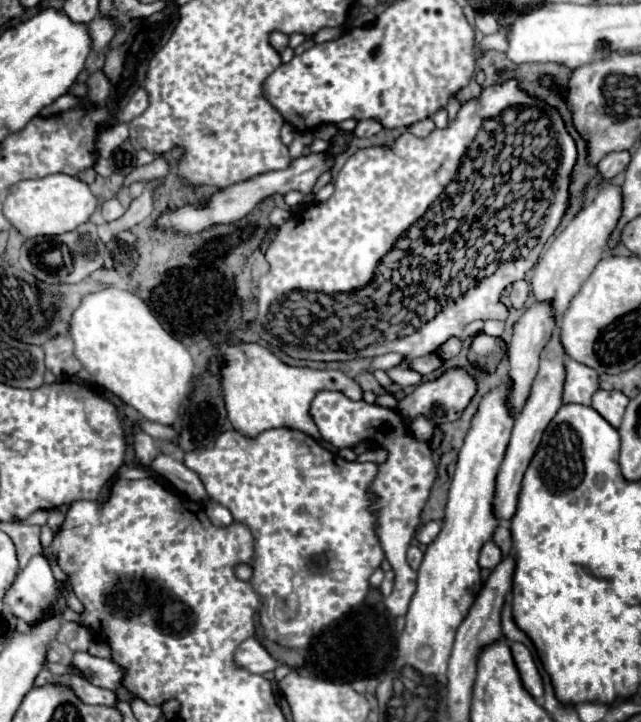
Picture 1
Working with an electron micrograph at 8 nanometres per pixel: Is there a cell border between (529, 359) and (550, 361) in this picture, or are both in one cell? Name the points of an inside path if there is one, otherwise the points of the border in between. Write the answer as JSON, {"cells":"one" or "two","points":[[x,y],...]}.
{"cells":"two","points":[[515,414],[521,411],[529,397],[533,380],[535,380],[539,369],[541,352],[552,340],[555,328],[558,327]]}

